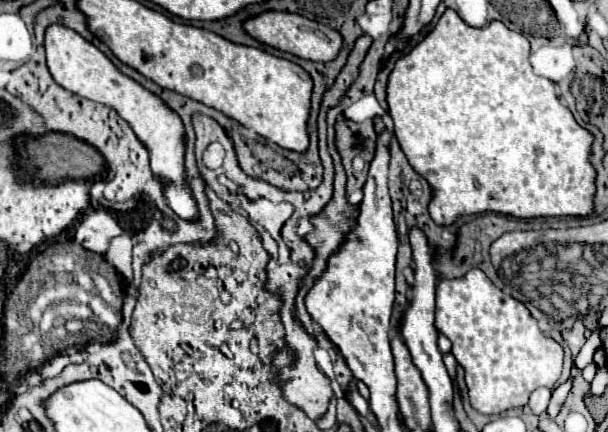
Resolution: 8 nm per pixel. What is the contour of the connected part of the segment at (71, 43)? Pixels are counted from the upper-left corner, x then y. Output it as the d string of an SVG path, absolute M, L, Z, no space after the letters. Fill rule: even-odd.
M49 25L45 31L45 53L47 53L47 67L53 79L65 87L67 91L81 95L85 99L103 103L113 107L135 131L135 135L147 145L151 151L151 169L155 175L159 175L165 183L165 195L169 199L171 209L183 217L193 219L197 215L195 203L189 195L189 189L185 185L185 173L183 173L183 157L185 157L185 145L183 145L183 123L181 119L167 107L163 101L143 89L137 81L123 75L95 45L85 41L79 33L65 25Z

